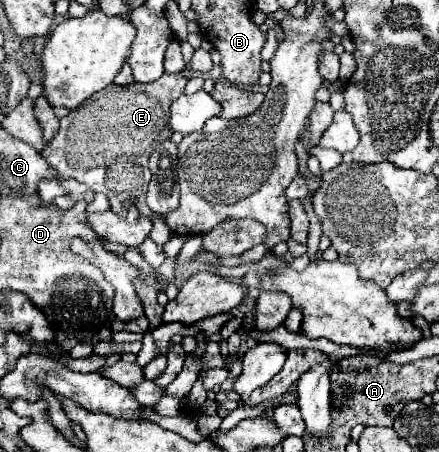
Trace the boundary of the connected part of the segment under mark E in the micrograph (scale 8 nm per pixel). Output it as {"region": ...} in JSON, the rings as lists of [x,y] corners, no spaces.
{"region":[[[164,73],[154,83],[130,83],[108,85],[102,91],[86,99],[78,109],[72,109],[60,119],[60,131],[46,145],[40,155],[56,171],[54,179],[42,179],[38,183],[38,197],[42,205],[48,205],[58,195],[68,195],[60,181],[76,179],[88,185],[94,193],[105,194],[111,210],[126,217],[125,201],[147,192],[150,181],[150,151],[160,147],[164,137],[170,137],[168,127],[170,103],[182,95],[186,77],[182,73]]]}

